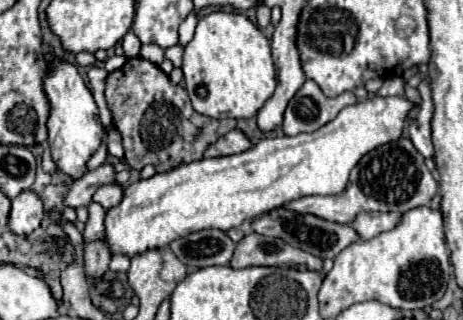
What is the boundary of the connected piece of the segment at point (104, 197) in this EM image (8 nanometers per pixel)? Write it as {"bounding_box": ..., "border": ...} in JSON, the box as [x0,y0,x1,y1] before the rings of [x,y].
{"bounding_box":[93,183,125,209],"border":[[[109,183],[109,185],[103,185],[95,191],[93,201],[101,203],[105,209],[111,209],[111,207],[117,207],[123,201],[123,197],[125,197],[125,187]]]}

